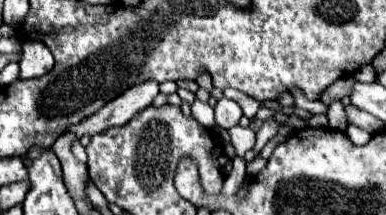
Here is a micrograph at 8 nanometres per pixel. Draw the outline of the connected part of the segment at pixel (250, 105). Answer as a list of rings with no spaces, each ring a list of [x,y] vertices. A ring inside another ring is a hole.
[[[225,89],[225,91],[223,91],[223,95],[225,95],[227,99],[233,99],[235,103],[239,103],[239,107],[243,109],[243,115],[245,115],[245,117],[249,117],[249,119],[253,119],[253,117],[255,117],[255,113],[257,113],[257,111],[259,111],[259,107],[261,107],[261,103],[259,103],[259,101],[251,99],[249,95],[245,95],[245,93],[241,93],[241,91],[235,91],[235,89]]]

